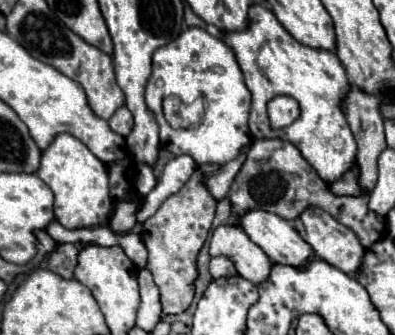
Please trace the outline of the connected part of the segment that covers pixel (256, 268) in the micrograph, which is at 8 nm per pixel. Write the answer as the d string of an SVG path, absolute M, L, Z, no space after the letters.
M222 225L212 233L210 255L230 257L236 265L236 271L254 285L262 283L262 279L270 275L270 267L274 265L270 257L256 243L252 243L242 229L230 225Z

